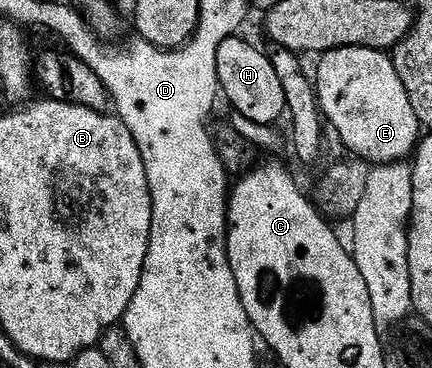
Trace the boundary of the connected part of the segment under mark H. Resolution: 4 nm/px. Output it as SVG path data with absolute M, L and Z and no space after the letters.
M235 37L224 41L224 45L220 45L220 53L216 53L218 86L221 94L234 106L235 116L248 117L248 121L256 121L256 125L265 127L277 124L277 119L287 114L286 98L280 85L280 77L276 77L276 69L272 65L270 55L242 38Z

